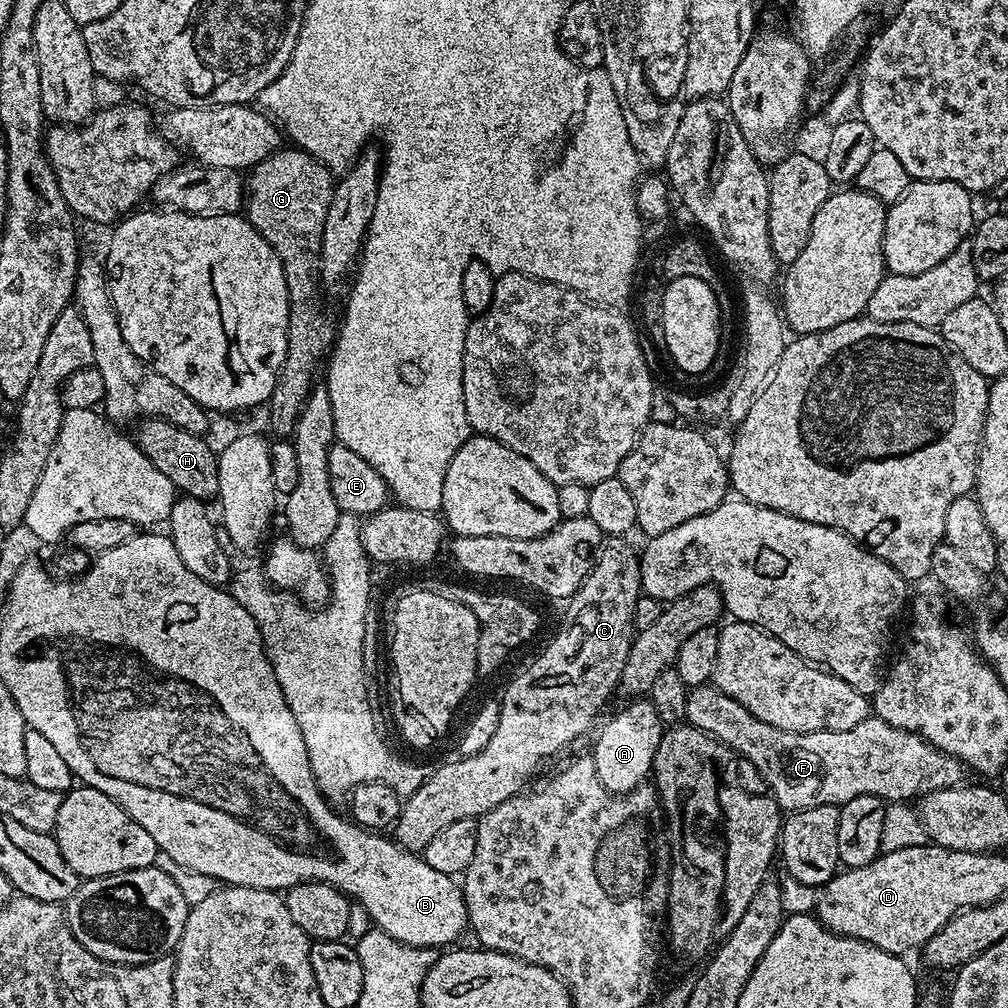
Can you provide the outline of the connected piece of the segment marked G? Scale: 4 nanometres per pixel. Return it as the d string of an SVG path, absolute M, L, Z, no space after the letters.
M284 146L272 153L262 162L258 162L246 176L246 218L262 234L262 238L274 250L274 254L282 262L284 277L288 283L288 341L286 342L286 358L284 366L280 369L280 375L272 391L270 407L272 407L272 428L275 435L280 438L291 437L296 431L296 423L300 417L300 411L308 395L312 392L314 381L312 375L320 364L320 359L329 355L334 344L334 328L328 325L324 312L320 309L320 262L318 253L324 223L326 222L326 210L332 201L334 187L333 173L324 165L307 156L303 150L295 146Z

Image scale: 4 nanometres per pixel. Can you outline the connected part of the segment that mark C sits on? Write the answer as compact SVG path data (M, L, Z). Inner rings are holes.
M616 538L601 547L588 577L578 586L578 590L567 601L564 625L556 632L556 637L540 652L533 664L528 664L508 684L504 700L499 701L500 717L497 729L482 751L473 756L455 758L444 764L436 773L429 775L418 790L414 790L403 801L400 817L394 825L396 843L417 854L423 853L426 842L434 838L450 822L462 818L485 816L491 808L517 795L524 779L543 762L547 756L566 747L576 740L592 724L592 719L600 712L600 707L612 696L612 691L620 684L620 672L634 639L634 613L636 603L641 598L640 558L637 549Z

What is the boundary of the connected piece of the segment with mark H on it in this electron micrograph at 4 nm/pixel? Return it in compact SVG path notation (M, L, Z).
M156 417L143 419L136 441L143 453L158 467L158 470L170 478L179 493L194 497L195 500L215 499L219 492L218 456L215 449L204 440L205 437L186 431L168 420Z

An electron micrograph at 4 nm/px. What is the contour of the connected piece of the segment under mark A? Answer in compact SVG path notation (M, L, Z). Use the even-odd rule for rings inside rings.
M632 698L600 728L596 749L590 752L598 778L606 790L623 794L634 790L649 779L656 763L656 748L660 745L662 723L648 698Z

